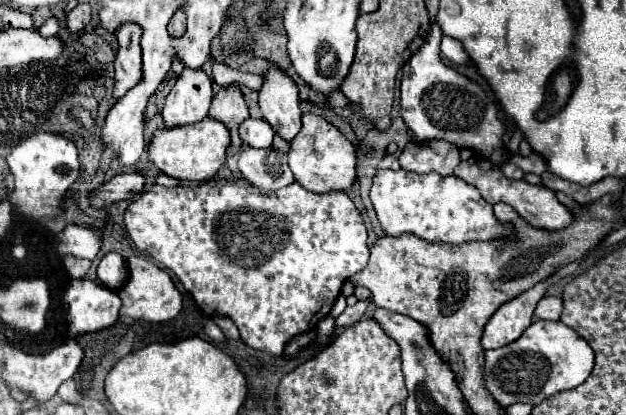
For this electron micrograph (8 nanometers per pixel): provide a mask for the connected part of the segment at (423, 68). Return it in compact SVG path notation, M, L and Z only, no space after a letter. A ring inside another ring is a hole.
M433 22L425 44L403 66L401 78L401 116L419 142L445 140L459 148L471 148L487 158L493 166L509 162L509 152L503 146L505 124L499 118L499 104L487 98L487 92L455 68L447 66L439 56L441 28Z

